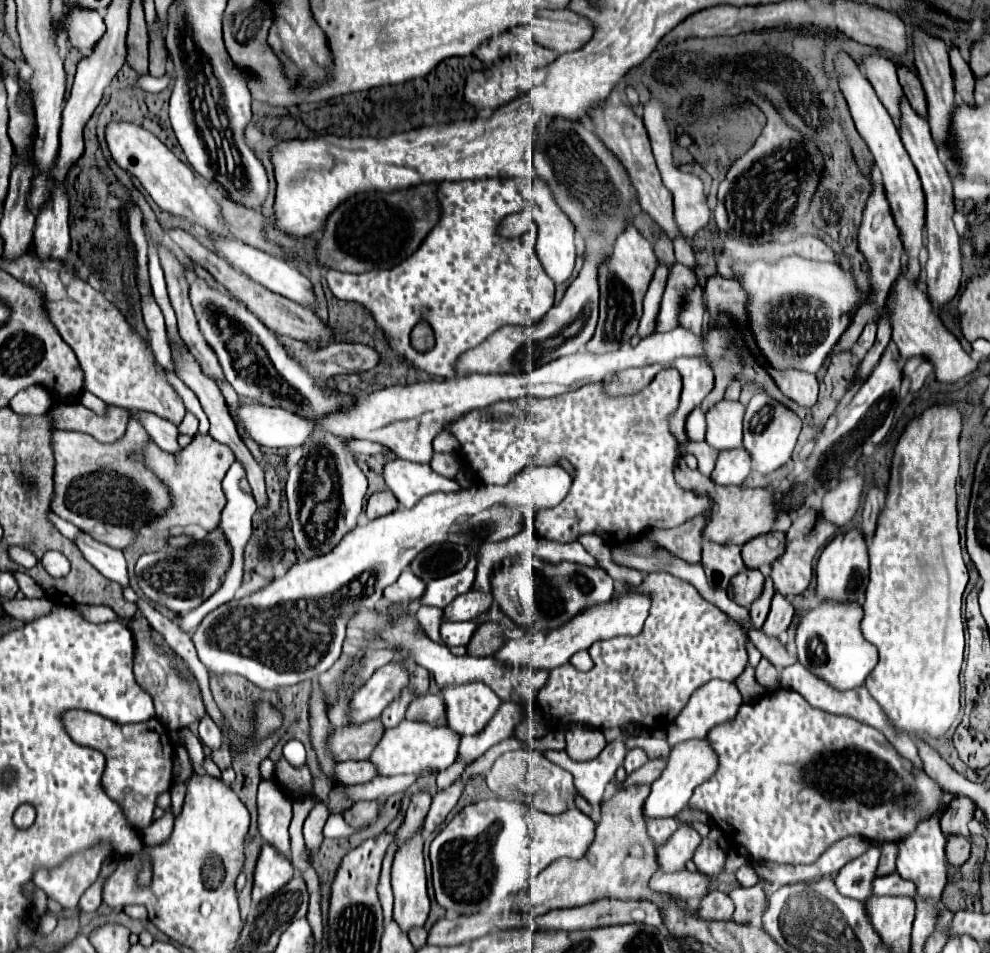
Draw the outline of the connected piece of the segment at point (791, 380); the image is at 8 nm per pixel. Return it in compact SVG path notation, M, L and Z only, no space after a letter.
M768 366L768 374L776 380L780 390L790 400L798 402L800 406L814 406L814 402L818 398L818 380L814 374L794 370L794 368L776 370L772 366Z

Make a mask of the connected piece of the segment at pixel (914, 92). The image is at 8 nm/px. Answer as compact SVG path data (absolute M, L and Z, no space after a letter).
M898 68L898 78L900 78L900 84L904 88L904 94L906 94L910 106L922 118L926 118L926 114L928 114L928 102L926 102L926 94L922 90L922 84L920 84L918 76L914 72L910 72L908 68Z

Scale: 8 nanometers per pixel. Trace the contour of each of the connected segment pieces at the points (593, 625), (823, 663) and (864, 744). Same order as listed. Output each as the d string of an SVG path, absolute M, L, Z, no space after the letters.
M624 582L622 592L620 594L616 592L612 596L612 600L608 600L604 604L594 604L594 606L578 612L574 618L570 618L558 630L528 630L522 638L506 640L506 644L496 652L496 658L508 666L554 670L554 668L566 664L572 654L576 654L580 650L588 650L596 640L608 640L608 638L626 636L626 634L636 636L636 632L642 632L648 610L650 610L650 596L634 592L632 586Z
M822 600L816 608L810 608L796 630L798 660L816 676L824 678L838 690L850 690L864 684L866 676L878 664L878 650L864 640L860 632L860 620L864 616L860 602L836 602Z
M786 688L768 692L766 696L762 696L760 700L756 700L752 704L742 704L742 708L738 710L734 720L712 728L712 732L708 734L708 740L720 758L720 766L710 780L706 780L704 784L700 784L694 790L694 796L690 798L690 806L706 812L722 828L728 844L734 848L740 848L740 846L748 848L750 858L756 862L772 860L778 864L812 864L834 842L838 842L846 836L862 836L866 840L880 840L880 842L898 842L898 840L904 840L906 836L910 836L910 832L914 832L918 822L934 816L934 812L940 814L946 808L944 806L946 790L942 790L924 770L916 770L910 760L900 756L894 750L894 746L882 736L882 732L878 732L876 728L870 728L868 724L862 724L850 716L838 716L838 714L828 714L824 710L818 710L818 708L810 706L798 692L792 692Z

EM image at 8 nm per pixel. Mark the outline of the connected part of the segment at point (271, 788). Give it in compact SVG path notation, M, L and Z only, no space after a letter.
M262 780L258 786L256 806L260 836L290 858L288 826L292 820L292 802L280 792L274 780Z

